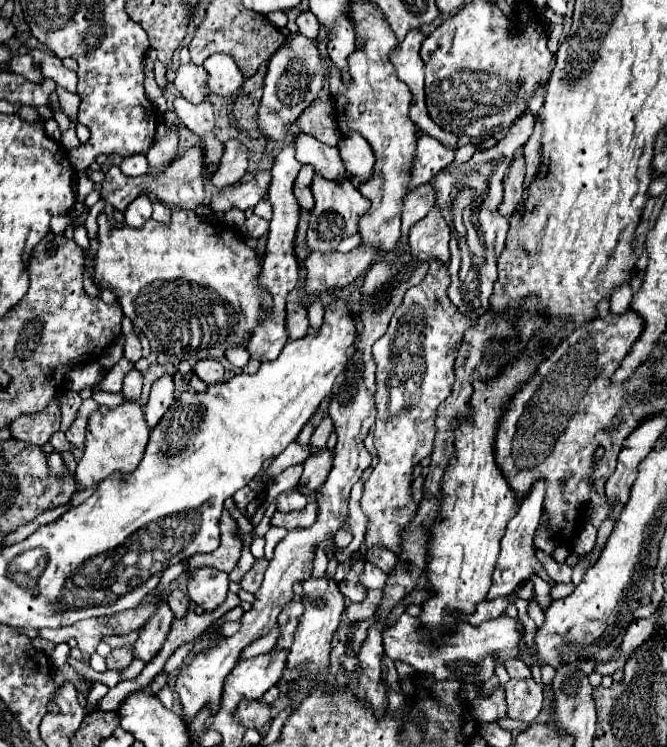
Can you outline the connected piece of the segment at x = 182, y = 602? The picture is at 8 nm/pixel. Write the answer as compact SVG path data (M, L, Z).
M173 589L169 595L167 595L167 603L171 605L171 609L175 611L177 617L183 617L187 607L189 607L189 601L187 601L187 595L181 591L181 589Z

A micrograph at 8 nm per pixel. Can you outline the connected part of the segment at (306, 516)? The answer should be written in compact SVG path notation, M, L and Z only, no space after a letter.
M313 501L307 503L305 511L295 511L295 513L275 513L271 517L271 525L275 527L285 527L287 531L293 531L293 529L307 529L315 523L315 517L317 517L317 505Z

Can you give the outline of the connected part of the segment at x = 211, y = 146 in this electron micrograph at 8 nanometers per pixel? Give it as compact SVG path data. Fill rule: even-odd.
M185 97L175 99L175 113L181 119L185 127L189 127L193 133L197 133L203 141L203 147L207 147L211 167L219 167L221 155L223 155L223 145L215 139L213 129L215 129L215 119L213 119L213 103L201 101L201 103L191 103Z

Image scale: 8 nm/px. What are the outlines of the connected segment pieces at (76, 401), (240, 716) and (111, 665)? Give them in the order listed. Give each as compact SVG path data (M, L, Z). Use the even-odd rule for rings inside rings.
M67 391L61 397L61 431L67 431L71 427L81 403L83 403L83 399L75 391Z
M243 699L235 709L235 721L241 723L245 729L265 731L265 727L273 719L271 709L273 709L271 703L261 703L257 699Z
M123 645L113 649L111 655L105 659L105 663L107 663L107 669L125 669L133 661L133 657L135 657L133 645Z

